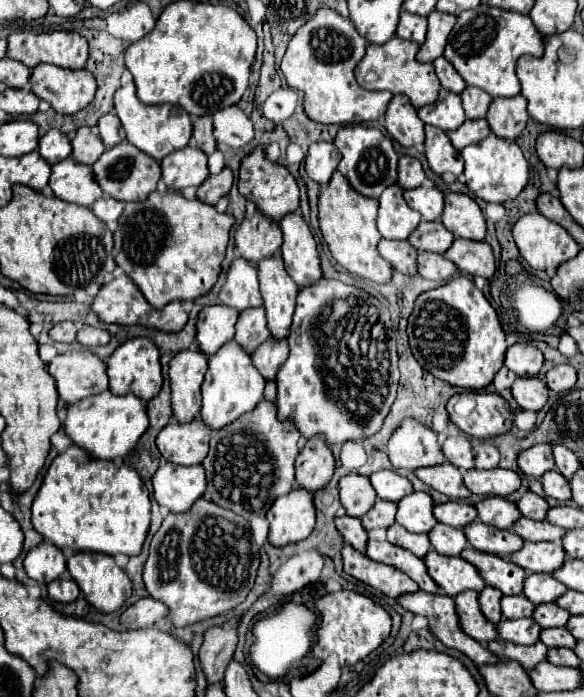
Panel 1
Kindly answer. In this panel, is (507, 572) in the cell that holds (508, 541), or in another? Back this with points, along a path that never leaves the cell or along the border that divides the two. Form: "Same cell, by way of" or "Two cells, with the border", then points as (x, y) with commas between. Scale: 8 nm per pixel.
Two cells, with the border (468, 546), (480, 552), (487, 552), (488, 554), (500, 556), (503, 559), (509, 559)

